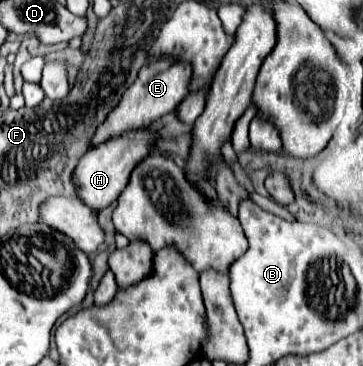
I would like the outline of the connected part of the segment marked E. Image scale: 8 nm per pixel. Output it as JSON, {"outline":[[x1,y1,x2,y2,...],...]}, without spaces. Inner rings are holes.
{"outline":[[166,58,156,62,156,64,142,66,136,82,124,92,124,98,120,100,120,106,116,106,116,110,112,110,108,114,108,118,96,128,96,134,92,138,90,148,96,148,96,146,108,142,108,138,118,138,124,132,146,130,148,126,152,126,152,122,162,118,164,114,174,112,174,108,188,94,190,76,192,76,192,70,190,70,188,64,182,64,182,62,174,64,172,60,166,60]]}

